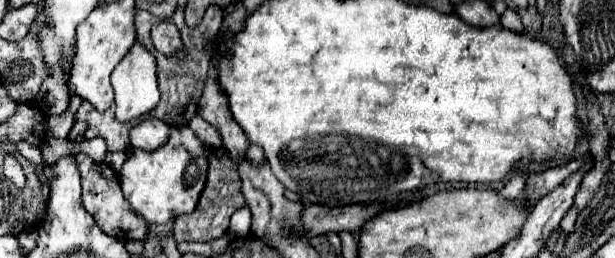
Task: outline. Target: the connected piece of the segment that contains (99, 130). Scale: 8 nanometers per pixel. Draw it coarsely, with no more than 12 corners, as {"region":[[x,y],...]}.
{"region":[[83,102],[75,120],[89,124],[85,138],[103,138],[107,150],[129,150],[129,124],[113,110]]}

